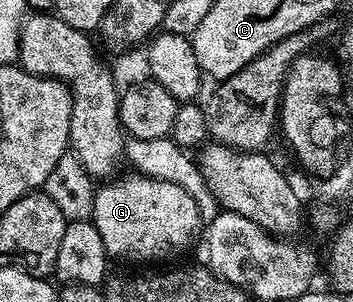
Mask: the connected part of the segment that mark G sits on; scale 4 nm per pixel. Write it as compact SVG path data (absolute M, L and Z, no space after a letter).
M118 174L96 188L91 222L99 229L110 260L157 263L187 250L203 231L200 210L191 193L165 180L132 174Z

